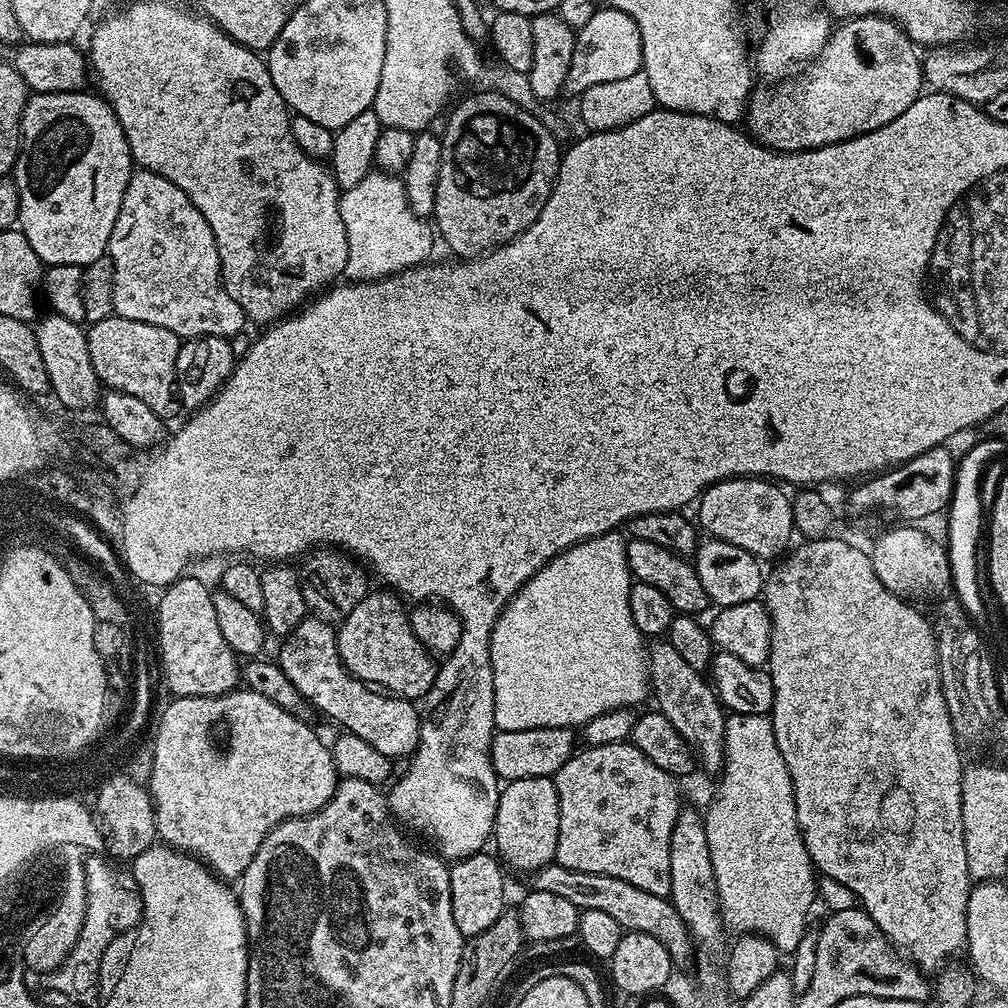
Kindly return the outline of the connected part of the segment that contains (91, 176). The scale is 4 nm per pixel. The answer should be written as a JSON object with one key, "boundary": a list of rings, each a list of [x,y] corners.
{"boundary":[[[88,90],[74,92],[37,92],[29,95],[24,104],[24,113],[20,119],[20,153],[16,159],[14,179],[18,186],[18,198],[20,199],[20,223],[19,231],[23,232],[26,242],[34,246],[34,254],[38,254],[40,263],[61,264],[62,266],[78,266],[84,268],[90,262],[102,258],[108,251],[110,242],[110,230],[114,230],[114,222],[118,218],[118,210],[122,210],[122,198],[126,194],[126,186],[130,182],[134,171],[132,151],[126,142],[126,134],[114,114],[111,104],[99,95],[91,96]]]}

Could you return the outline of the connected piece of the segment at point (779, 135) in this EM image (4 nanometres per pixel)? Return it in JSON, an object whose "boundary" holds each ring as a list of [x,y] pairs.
{"boundary":[[[857,16],[851,17],[841,24],[843,24],[841,27],[839,25],[836,29],[833,29],[827,43],[824,44],[822,50],[818,52],[814,59],[809,61],[795,75],[794,79],[796,81],[787,81],[783,86],[780,86],[785,86],[784,88],[776,91],[762,90],[753,97],[752,95],[749,97],[744,122],[747,122],[749,128],[747,128],[747,131],[757,143],[778,152],[805,152],[807,149],[820,149],[822,146],[840,144],[842,141],[848,141],[852,137],[858,137],[863,133],[873,132],[884,125],[888,125],[894,118],[898,118],[900,114],[904,114],[922,94],[924,88],[923,63],[920,54],[917,54],[919,51],[909,36],[905,34],[904,29],[896,21],[885,16]]]}

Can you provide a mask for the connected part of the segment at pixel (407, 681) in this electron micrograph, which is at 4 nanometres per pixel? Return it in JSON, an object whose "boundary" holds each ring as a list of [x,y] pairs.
{"boundary":[[[391,590],[383,591],[369,591],[362,602],[358,602],[358,606],[340,621],[336,628],[336,649],[355,680],[389,696],[423,701],[436,681],[437,657],[418,642],[408,621],[405,601]]]}

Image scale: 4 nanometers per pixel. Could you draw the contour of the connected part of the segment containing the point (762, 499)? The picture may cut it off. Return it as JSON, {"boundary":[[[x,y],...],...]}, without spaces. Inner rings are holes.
{"boundary":[[[732,477],[720,480],[701,493],[697,503],[699,527],[707,531],[711,538],[726,541],[752,553],[760,560],[779,557],[788,547],[791,536],[794,536],[793,506],[789,493],[781,485],[763,477]]]}

